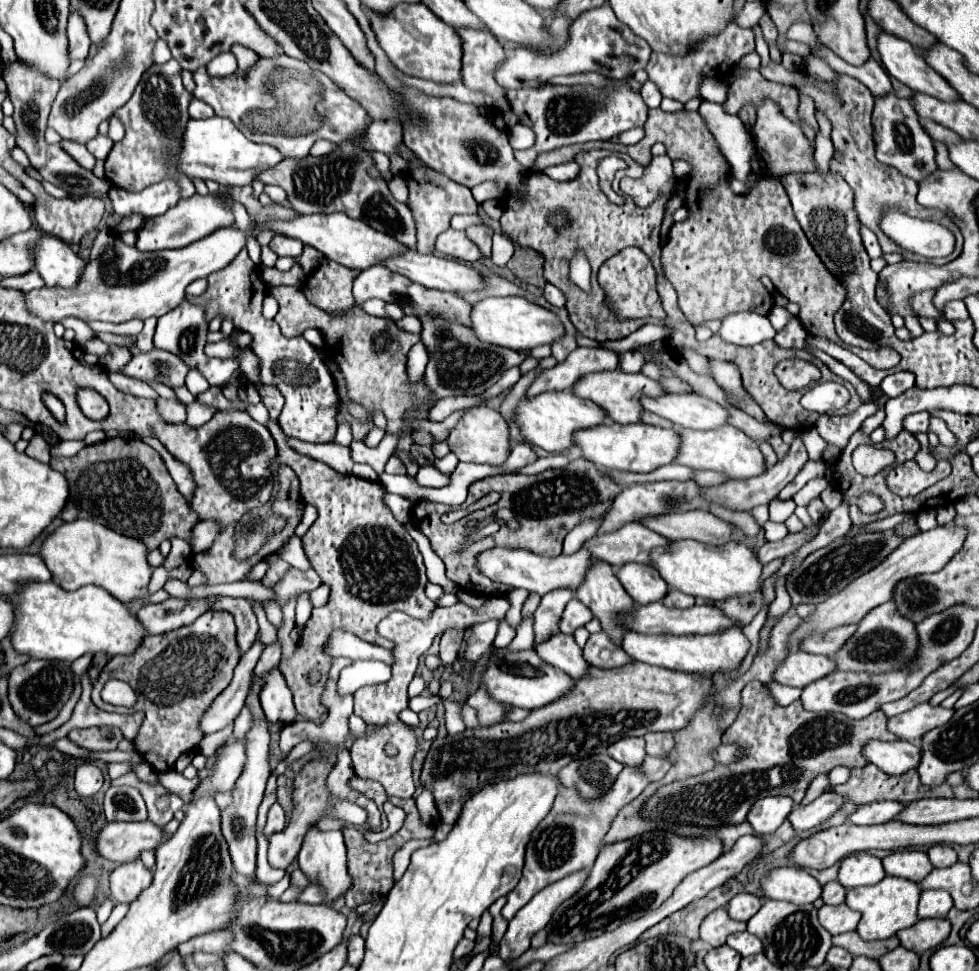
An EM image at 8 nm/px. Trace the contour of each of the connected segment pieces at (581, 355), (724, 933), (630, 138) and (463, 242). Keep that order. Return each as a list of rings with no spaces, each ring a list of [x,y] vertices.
[[[578,346],[568,354],[568,358],[550,368],[542,370],[536,382],[528,388],[526,396],[536,396],[546,390],[570,390],[572,384],[588,372],[600,370],[616,370],[618,368],[618,354],[604,350],[604,348],[582,348]]]
[[[722,908],[722,910],[716,910],[704,918],[704,922],[700,926],[700,938],[716,948],[716,946],[726,944],[726,938],[730,934],[744,932],[744,930],[746,930],[746,924],[732,920],[728,916],[728,912]]]
[[[634,128],[634,130],[628,130],[628,132],[622,132],[620,136],[614,136],[610,142],[614,144],[624,144],[624,146],[630,146],[630,144],[636,144],[644,138],[644,130],[642,128]]]
[[[448,228],[446,232],[442,232],[438,238],[436,238],[436,244],[434,244],[434,250],[438,254],[444,254],[448,258],[456,258],[456,260],[466,260],[466,262],[476,262],[480,260],[480,250],[476,248],[476,244],[472,244],[464,232],[458,232],[458,230],[452,230]]]

